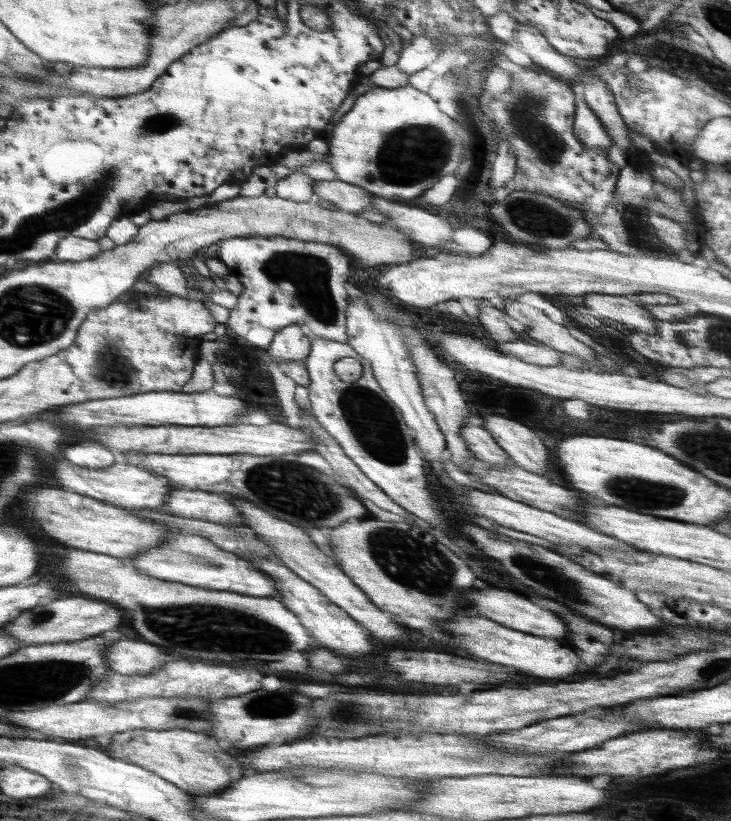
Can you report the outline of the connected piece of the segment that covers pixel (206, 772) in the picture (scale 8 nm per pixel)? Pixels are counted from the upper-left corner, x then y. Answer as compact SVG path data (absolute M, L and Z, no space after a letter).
M136 728L126 732L116 732L106 752L116 759L136 764L150 772L164 777L178 788L190 794L214 794L231 787L232 782L242 778L242 766L236 758L218 748L216 738L204 731L191 731L183 728L148 729Z

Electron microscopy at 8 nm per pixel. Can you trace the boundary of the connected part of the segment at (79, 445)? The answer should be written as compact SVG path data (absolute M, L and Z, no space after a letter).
M76 442L66 447L62 458L70 461L74 466L89 469L105 469L112 466L117 460L112 456L118 456L105 446L94 442Z

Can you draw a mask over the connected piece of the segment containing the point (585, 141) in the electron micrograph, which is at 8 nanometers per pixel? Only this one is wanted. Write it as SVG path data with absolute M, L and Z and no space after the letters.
M572 86L575 92L575 121L572 134L578 138L582 146L586 148L609 148L612 147L612 140L606 134L605 126L596 116L596 113L583 101L581 87Z

